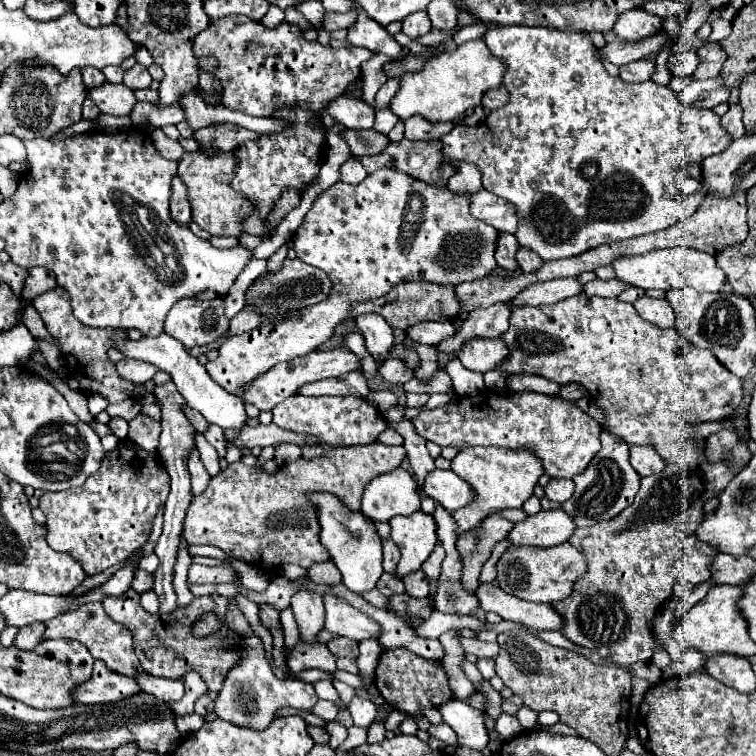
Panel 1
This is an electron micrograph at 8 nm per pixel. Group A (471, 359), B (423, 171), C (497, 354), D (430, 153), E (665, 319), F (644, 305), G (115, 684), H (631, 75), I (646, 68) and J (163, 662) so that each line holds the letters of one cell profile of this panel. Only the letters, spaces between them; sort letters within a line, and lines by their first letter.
A C
B D
E F
G
H I
J

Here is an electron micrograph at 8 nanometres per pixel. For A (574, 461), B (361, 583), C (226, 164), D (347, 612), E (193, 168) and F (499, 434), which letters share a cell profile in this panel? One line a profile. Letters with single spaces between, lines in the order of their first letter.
A F
B
C E
D

